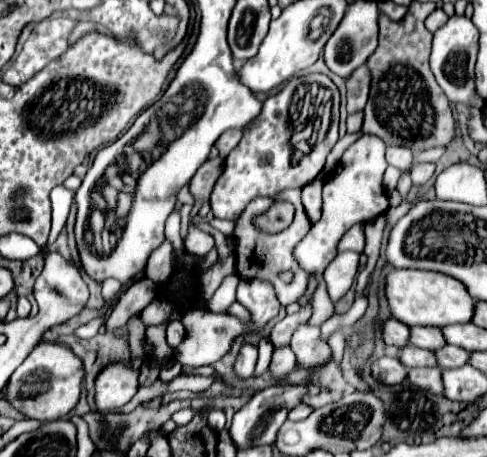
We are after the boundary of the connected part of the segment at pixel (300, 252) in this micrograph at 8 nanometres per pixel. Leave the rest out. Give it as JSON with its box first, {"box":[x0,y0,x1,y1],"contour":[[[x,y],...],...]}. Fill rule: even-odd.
{"box":[294,135,388,293],"contour":[[[364,135],[344,151],[338,169],[330,171],[330,175],[324,181],[322,217],[318,223],[312,225],[310,233],[294,249],[294,255],[300,263],[300,267],[304,271],[310,271],[316,275],[316,279],[318,279],[316,293],[326,293],[326,283],[324,283],[322,273],[330,265],[330,261],[336,257],[336,245],[338,245],[340,237],[354,223],[358,223],[358,221],[366,223],[368,219],[374,219],[388,209],[388,197],[386,197],[386,189],[382,185],[382,175],[388,167],[384,153],[386,153],[386,143],[380,137]]]}

